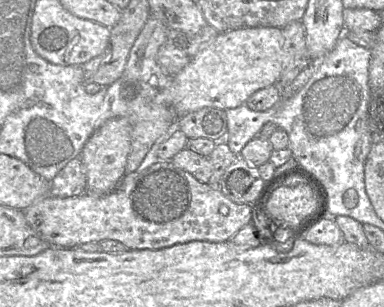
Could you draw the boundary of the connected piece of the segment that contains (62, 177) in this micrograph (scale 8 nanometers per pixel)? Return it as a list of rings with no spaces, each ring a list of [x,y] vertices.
[[[80,157],[70,160],[50,182],[49,194],[57,197],[79,196],[88,191]]]

